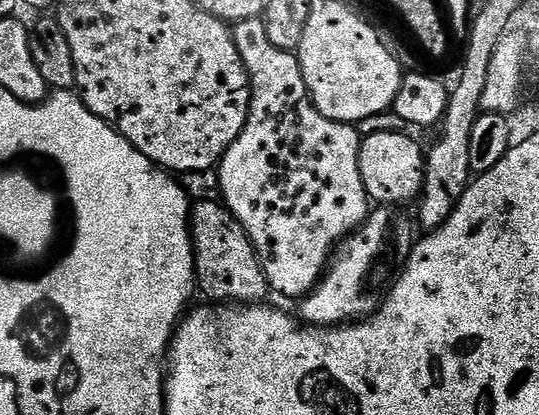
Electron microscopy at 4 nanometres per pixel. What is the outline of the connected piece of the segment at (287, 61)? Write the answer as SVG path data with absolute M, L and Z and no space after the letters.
M255 16L249 20L235 21L232 28L232 37L238 46L238 54L242 54L242 62L248 71L248 81L250 82L252 97L250 98L246 126L242 126L242 134L238 134L238 138L234 138L234 142L228 147L226 154L218 165L220 200L224 207L230 210L232 217L240 223L242 230L246 230L246 234L258 254L258 262L268 279L269 289L273 293L277 292L280 296L303 298L320 283L320 277L324 275L340 241L348 239L368 219L370 201L366 194L366 186L362 182L362 174L360 173L360 142L362 136L361 133L356 133L357 129L353 125L331 120L319 112L308 93L306 78L302 78L302 66L300 65L299 55L296 52L278 50L278 46L274 46L274 42L270 42L270 37L266 35L266 26L261 17Z

